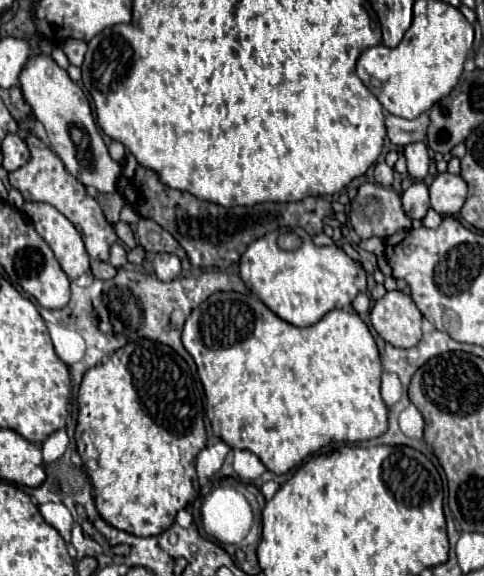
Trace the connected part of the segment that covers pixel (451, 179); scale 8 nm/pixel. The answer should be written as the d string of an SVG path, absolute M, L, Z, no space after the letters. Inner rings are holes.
M440 173L430 185L430 207L442 217L458 215L460 207L466 201L466 183L460 175Z

